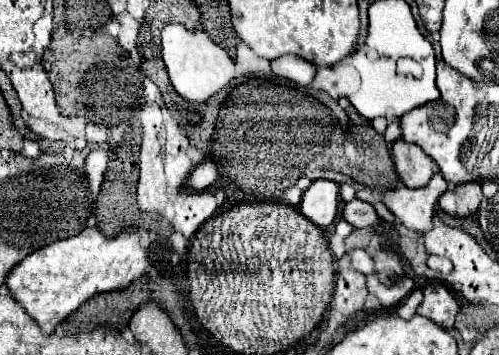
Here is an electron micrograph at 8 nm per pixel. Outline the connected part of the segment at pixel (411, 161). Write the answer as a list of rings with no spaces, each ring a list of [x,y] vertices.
[[[402,138],[392,144],[390,152],[396,174],[408,188],[422,188],[438,172],[438,164],[432,162],[430,156],[426,156],[416,144],[408,144]]]

